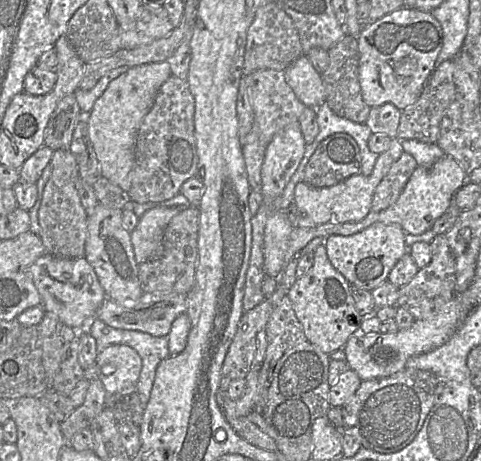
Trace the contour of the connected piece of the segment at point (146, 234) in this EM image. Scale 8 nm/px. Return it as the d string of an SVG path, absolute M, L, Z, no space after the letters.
M155 207L146 211L130 232L138 264L153 261L163 254L163 235L171 219L186 207Z

